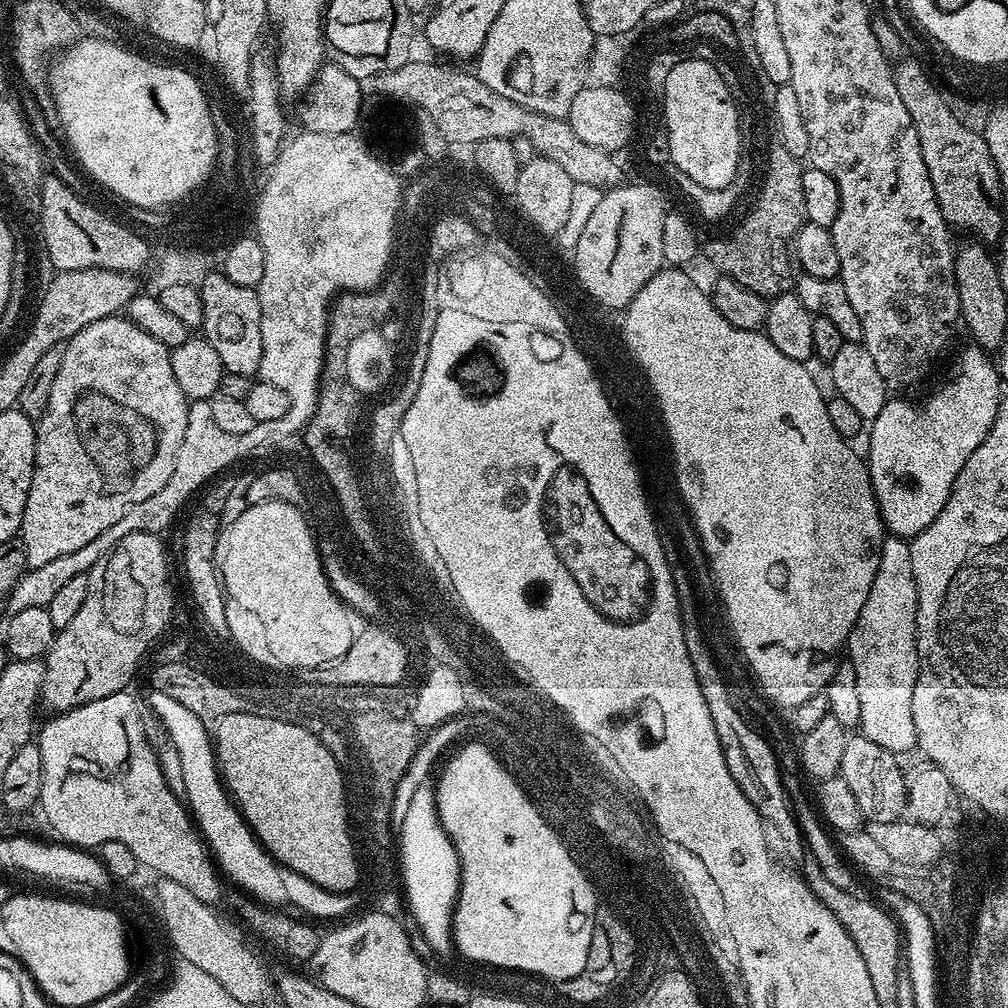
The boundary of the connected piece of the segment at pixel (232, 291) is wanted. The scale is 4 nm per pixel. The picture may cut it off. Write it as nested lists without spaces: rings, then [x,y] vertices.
[[[222,274],[205,275],[198,284],[204,322],[203,339],[218,350],[218,358],[222,362],[225,373],[255,377],[262,368],[262,314],[260,313],[260,297],[257,289],[238,286],[230,282]]]

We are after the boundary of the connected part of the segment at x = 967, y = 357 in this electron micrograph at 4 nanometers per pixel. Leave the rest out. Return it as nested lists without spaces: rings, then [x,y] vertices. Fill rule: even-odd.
[[[971,346],[972,348],[964,348],[960,352],[960,357],[956,360],[956,365],[952,368],[952,377],[929,398],[925,404],[911,404],[908,400],[896,400],[890,398],[882,406],[882,414],[878,414],[876,420],[871,421],[868,436],[868,456],[866,452],[866,463],[868,465],[868,476],[872,479],[872,489],[876,495],[876,505],[880,508],[880,518],[884,522],[884,527],[891,535],[901,538],[911,538],[917,536],[922,530],[926,530],[926,526],[930,526],[930,522],[934,522],[934,518],[938,518],[938,514],[942,510],[942,506],[946,506],[946,498],[950,494],[950,490],[954,486],[954,482],[958,478],[958,474],[962,470],[962,466],[966,466],[966,458],[970,458],[970,454],[974,454],[974,450],[978,450],[978,446],[986,438],[986,434],[990,430],[990,426],[994,422],[994,418],[998,414],[998,406],[1000,405],[1000,397],[1002,395],[1002,381],[997,365],[994,363],[987,351],[979,346]]]

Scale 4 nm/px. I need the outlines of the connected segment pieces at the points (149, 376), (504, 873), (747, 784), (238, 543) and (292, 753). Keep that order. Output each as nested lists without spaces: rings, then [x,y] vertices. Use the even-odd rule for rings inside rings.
[[[120,314],[107,316],[98,322],[90,322],[90,326],[78,330],[78,334],[72,336],[64,345],[58,378],[54,378],[54,386],[50,386],[50,402],[46,406],[46,414],[36,424],[36,465],[18,533],[28,555],[28,568],[46,566],[46,562],[58,558],[58,554],[70,554],[70,550],[78,550],[87,544],[95,545],[102,530],[110,530],[110,526],[114,526],[114,522],[118,522],[122,514],[126,514],[133,506],[138,506],[138,502],[146,502],[146,498],[158,494],[158,490],[162,490],[162,486],[170,482],[176,469],[178,446],[182,446],[182,434],[186,434],[188,406],[189,401],[178,386],[178,378],[174,378],[171,351],[162,342],[158,342],[158,338],[146,334],[146,330],[142,330],[133,320]]]
[[[468,742],[463,745],[464,756],[448,768],[448,776],[443,776],[436,784],[436,813],[440,815],[440,825],[444,827],[448,837],[452,840],[452,845],[456,847],[456,857],[460,859],[460,894],[456,901],[454,915],[452,918],[452,934],[455,947],[464,956],[469,956],[472,960],[481,960],[484,964],[497,964],[500,968],[517,968],[520,972],[537,972],[540,976],[549,976],[554,982],[561,982],[573,979],[589,967],[590,957],[594,952],[594,944],[586,944],[586,954],[584,953],[584,924],[598,924],[598,916],[592,913],[592,902],[586,900],[582,892],[576,890],[576,868],[568,864],[568,856],[564,856],[564,848],[552,840],[552,832],[536,820],[536,812],[528,808],[528,800],[516,792],[512,780],[492,764],[495,754],[491,747],[480,742]]]
[[[685,611],[682,616],[684,622],[684,641],[690,662],[696,671],[696,681],[702,690],[702,698],[706,698],[706,706],[710,710],[710,718],[714,722],[714,730],[718,734],[718,742],[722,746],[722,754],[726,758],[726,766],[738,782],[742,794],[746,794],[749,802],[755,806],[769,825],[776,827],[775,835],[783,840],[785,836],[802,836],[800,825],[793,815],[793,807],[789,795],[785,791],[781,780],[781,767],[777,763],[776,753],[773,752],[767,739],[759,731],[755,732],[744,721],[742,713],[736,709],[728,688],[724,685],[724,676],[704,641],[704,636],[698,629],[692,628],[696,624],[696,616]]]
[[[267,500],[247,507],[242,516],[226,528],[218,572],[225,593],[262,618],[265,629],[270,630],[273,651],[278,653],[283,665],[314,668],[330,661],[332,654],[344,652],[344,647],[354,642],[358,624],[356,620],[356,624],[352,621],[353,609],[337,596],[329,584],[325,565],[321,563],[321,555],[317,551],[313,529],[305,513],[299,511],[301,509],[297,505],[288,504],[284,500]]]
[[[246,713],[226,714],[219,717],[214,724],[214,751],[227,791],[234,797],[235,803],[238,805],[248,827],[252,829],[256,839],[260,841],[273,860],[279,862],[285,869],[304,875],[310,882],[324,887],[326,891],[351,893],[357,887],[357,884],[352,881],[350,850],[344,848],[344,807],[342,807],[342,797],[339,796],[344,785],[344,776],[330,750],[314,733],[308,732],[302,725],[292,725],[288,721]]]

